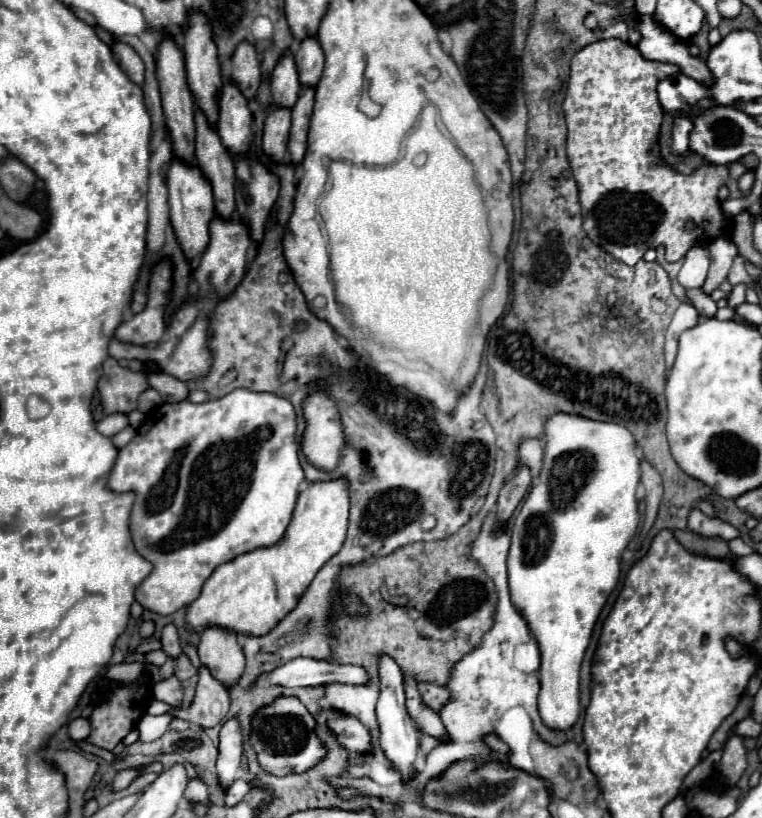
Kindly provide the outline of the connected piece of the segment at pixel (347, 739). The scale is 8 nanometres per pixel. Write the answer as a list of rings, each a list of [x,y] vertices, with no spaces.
[[[339,714],[339,718],[329,722],[329,726],[333,732],[337,732],[339,744],[343,744],[353,752],[369,752],[369,746],[373,746],[369,738],[369,730],[353,716]]]

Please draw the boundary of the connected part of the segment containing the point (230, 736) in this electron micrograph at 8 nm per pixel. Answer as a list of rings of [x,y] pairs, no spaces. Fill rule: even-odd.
[[[229,720],[223,724],[219,734],[219,758],[217,758],[217,774],[223,788],[227,788],[239,770],[243,754],[243,734],[237,720]]]

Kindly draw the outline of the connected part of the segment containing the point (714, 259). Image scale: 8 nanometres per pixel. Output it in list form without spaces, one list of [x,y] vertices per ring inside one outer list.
[[[715,238],[709,244],[709,252],[711,252],[711,268],[709,268],[709,276],[707,282],[703,286],[705,294],[711,294],[727,276],[733,258],[739,254],[733,238]]]

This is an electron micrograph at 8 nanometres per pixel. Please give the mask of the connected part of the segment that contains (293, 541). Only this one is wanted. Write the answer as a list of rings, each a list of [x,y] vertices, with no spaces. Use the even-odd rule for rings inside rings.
[[[349,478],[309,482],[299,494],[283,538],[275,546],[257,548],[221,564],[205,582],[201,596],[187,608],[187,626],[199,632],[207,626],[221,626],[249,636],[265,636],[299,604],[321,566],[341,550],[347,520]]]

